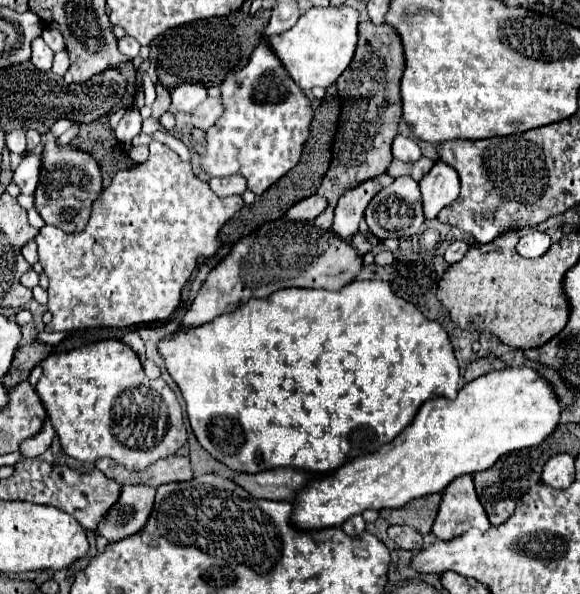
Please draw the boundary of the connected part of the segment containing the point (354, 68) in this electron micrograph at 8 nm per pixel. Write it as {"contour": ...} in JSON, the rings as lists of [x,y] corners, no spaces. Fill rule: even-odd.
{"contour":[[[371,21],[359,23],[359,43],[355,57],[337,81],[337,89],[341,95],[341,117],[333,141],[331,167],[325,173],[321,187],[317,189],[317,193],[329,201],[329,207],[311,221],[313,225],[327,229],[333,221],[333,209],[339,197],[347,189],[385,173],[391,165],[391,141],[399,133],[399,121],[403,111],[399,95],[399,81],[403,77],[403,69],[403,43],[399,41],[399,33],[395,33],[395,27],[387,23],[375,25]]]}

